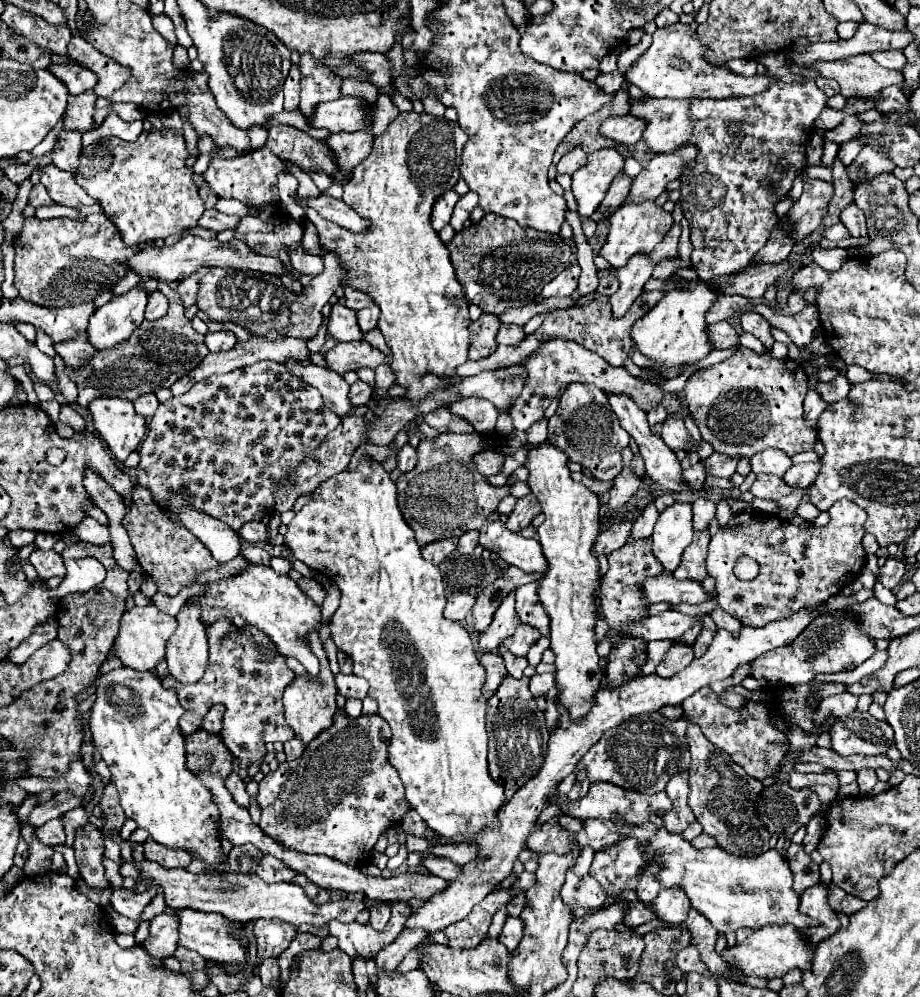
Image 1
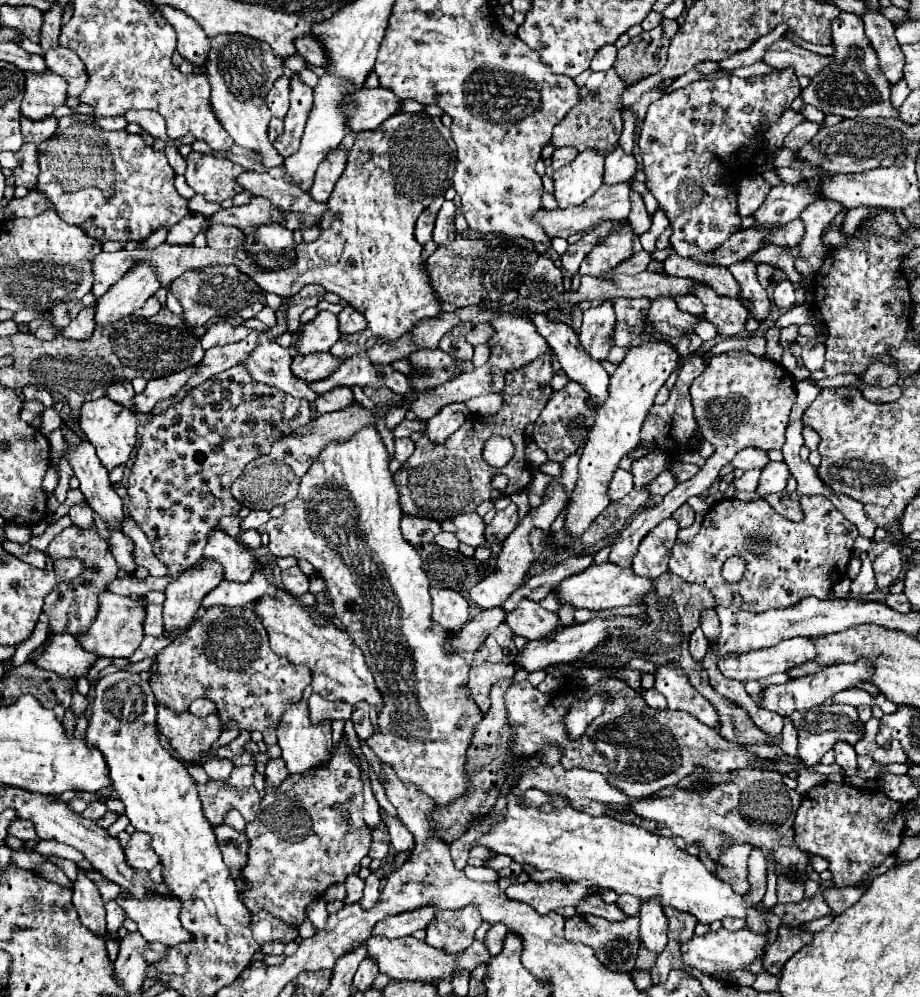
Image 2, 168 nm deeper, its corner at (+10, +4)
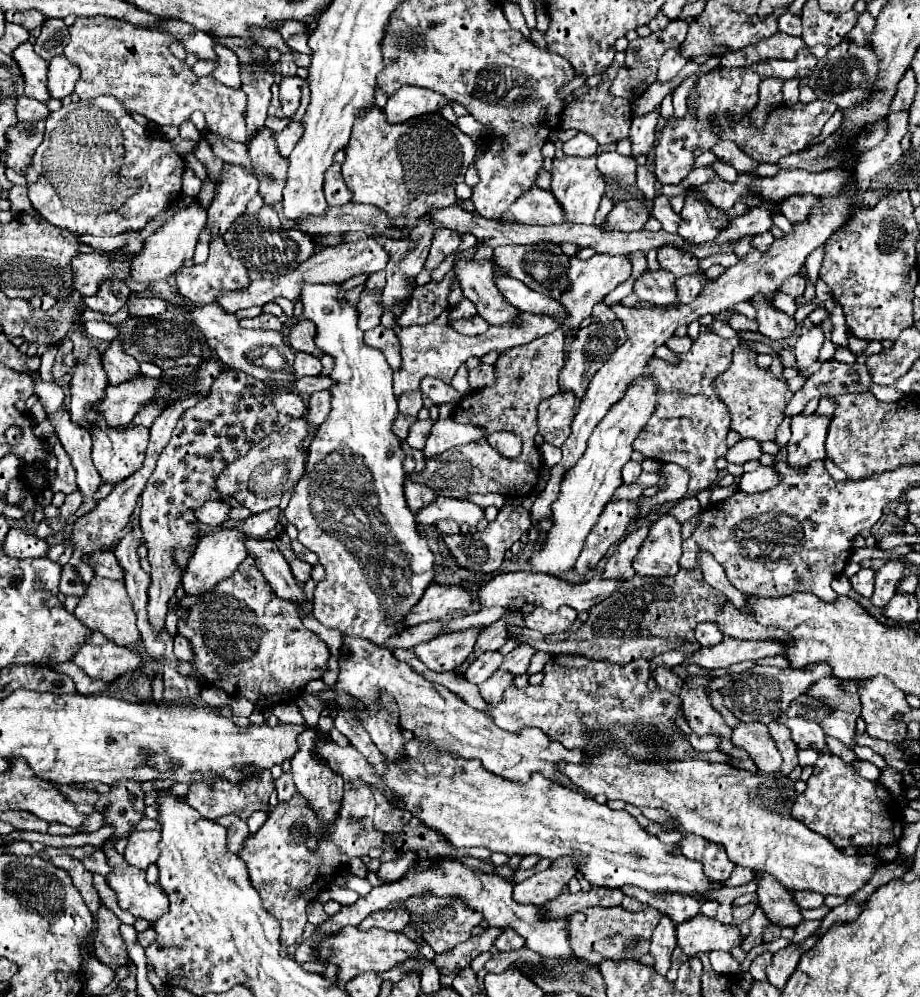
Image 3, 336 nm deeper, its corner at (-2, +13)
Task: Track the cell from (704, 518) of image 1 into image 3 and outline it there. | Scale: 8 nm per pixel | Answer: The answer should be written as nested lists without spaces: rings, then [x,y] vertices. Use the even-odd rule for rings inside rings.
[[[687,497],[687,499],[681,499],[671,511],[669,511],[669,515],[673,515],[679,523],[685,523],[685,521],[689,521],[691,517],[695,517],[697,513],[699,513],[699,501],[695,499],[695,497]]]

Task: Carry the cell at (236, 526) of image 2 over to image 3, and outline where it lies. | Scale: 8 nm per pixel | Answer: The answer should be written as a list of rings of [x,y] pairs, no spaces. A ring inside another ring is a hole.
[[[205,501],[203,507],[199,507],[195,511],[195,519],[199,523],[205,523],[205,525],[211,525],[211,527],[221,527],[229,517],[229,505],[223,503],[223,501]]]

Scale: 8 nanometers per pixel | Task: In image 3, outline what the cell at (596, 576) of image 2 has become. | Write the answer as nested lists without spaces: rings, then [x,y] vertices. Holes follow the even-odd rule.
[[[497,573],[489,583],[485,583],[479,593],[477,593],[477,601],[479,607],[493,607],[499,605],[507,611],[519,611],[519,607],[523,605],[535,605],[535,607],[543,607],[547,611],[557,611],[561,605],[569,605],[575,611],[589,611],[595,603],[601,603],[607,595],[611,595],[611,591],[619,589],[619,585],[623,583],[611,583],[611,581],[603,581],[601,575],[595,575],[591,581],[587,583],[579,583],[579,585],[571,585],[559,577],[551,577],[551,575],[527,575],[527,573]]]

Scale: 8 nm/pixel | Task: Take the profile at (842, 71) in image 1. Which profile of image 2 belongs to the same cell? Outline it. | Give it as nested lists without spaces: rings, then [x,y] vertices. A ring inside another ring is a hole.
[[[787,38],[777,40],[771,44],[763,56],[763,60],[779,70],[783,68],[793,68],[797,76],[807,76],[813,78],[817,76],[823,68],[831,64],[831,56],[819,56],[815,52],[809,52],[805,48],[799,48],[797,44],[789,42]]]

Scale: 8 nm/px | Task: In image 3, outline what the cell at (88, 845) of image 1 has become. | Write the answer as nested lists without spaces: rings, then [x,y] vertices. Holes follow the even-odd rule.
[[[103,903],[99,907],[97,913],[97,935],[93,941],[93,955],[109,965],[111,969],[117,967],[127,967],[131,963],[129,955],[127,955],[127,945],[119,933],[119,925],[121,921],[115,917],[115,913],[111,909],[107,909]]]

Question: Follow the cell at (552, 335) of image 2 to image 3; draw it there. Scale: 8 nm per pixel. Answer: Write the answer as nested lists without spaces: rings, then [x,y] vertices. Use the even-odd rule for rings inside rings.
[[[497,277],[495,285],[499,287],[499,293],[503,295],[503,299],[519,311],[531,311],[535,315],[537,313],[541,315],[541,311],[551,311],[551,315],[563,315],[563,311],[559,311],[559,307],[555,307],[555,299],[549,299],[549,297],[529,289],[527,285],[523,285],[521,281],[517,281],[513,277]]]

